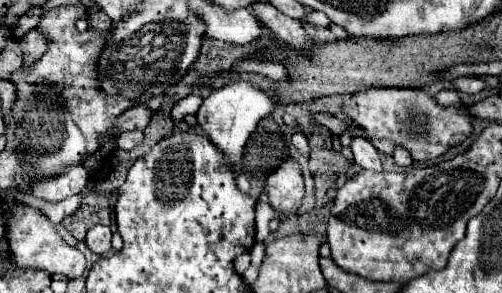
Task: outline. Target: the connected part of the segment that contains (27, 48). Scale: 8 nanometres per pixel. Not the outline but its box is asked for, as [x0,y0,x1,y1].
[22,29,46,63]

